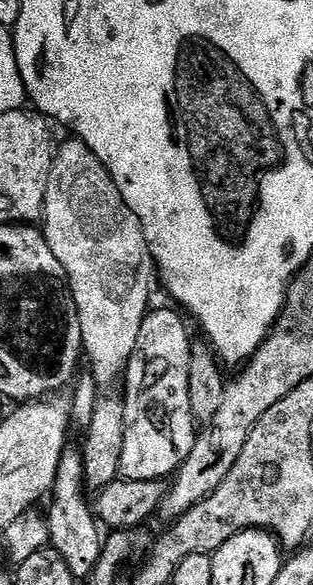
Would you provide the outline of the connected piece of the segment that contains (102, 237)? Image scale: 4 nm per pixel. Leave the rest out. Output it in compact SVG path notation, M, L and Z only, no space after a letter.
M69 137L62 147L60 144L53 156L51 177L47 177L44 223L47 245L51 245L51 253L59 257L59 265L63 265L69 278L69 288L79 313L83 355L87 363L89 359L88 374L93 375L98 388L116 388L113 386L122 382L139 341L139 329L143 329L145 316L151 310L149 298L153 295L153 283L155 287L155 264L139 217L135 217L131 205L123 201L123 193L119 193L119 185L115 185L103 161L76 137Z

